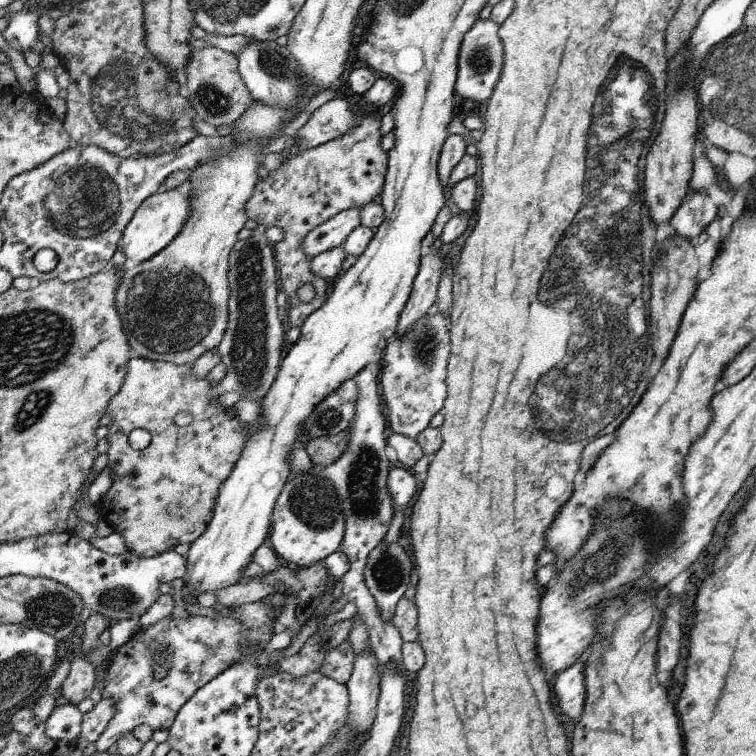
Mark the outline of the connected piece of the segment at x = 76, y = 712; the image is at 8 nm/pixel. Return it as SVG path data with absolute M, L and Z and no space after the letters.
M58 703L45 722L46 736L54 740L76 740L80 734L83 713L77 705Z

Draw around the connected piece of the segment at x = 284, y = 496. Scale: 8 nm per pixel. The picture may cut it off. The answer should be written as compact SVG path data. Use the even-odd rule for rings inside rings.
M315 471L314 474L298 472L295 478L286 481L280 496L276 500L274 510L271 514L271 528L268 545L274 550L280 560L295 568L308 568L316 563L321 563L327 556L341 548L345 533L346 518L340 506L338 494L330 480L320 478Z

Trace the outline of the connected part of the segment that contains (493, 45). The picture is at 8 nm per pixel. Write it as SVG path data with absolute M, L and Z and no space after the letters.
M478 19L464 35L459 50L455 92L469 102L478 102L481 108L492 96L496 82L502 74L502 40L498 36L500 25L490 19Z

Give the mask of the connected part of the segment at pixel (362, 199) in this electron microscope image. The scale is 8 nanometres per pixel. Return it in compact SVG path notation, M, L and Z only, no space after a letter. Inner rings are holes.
M382 111L373 114L358 112L352 132L288 156L280 168L270 170L266 179L258 180L250 200L246 202L248 218L256 220L266 229L276 226L284 232L283 239L271 245L280 268L280 284L287 294L286 316L290 328L300 328L306 318L318 310L327 299L326 280L314 276L310 268L312 258L300 250L306 234L339 212L366 206L373 198L382 194L388 164L388 153L380 147L383 137L380 135L382 115ZM302 284L314 285L316 296L310 304L299 306L296 290Z

